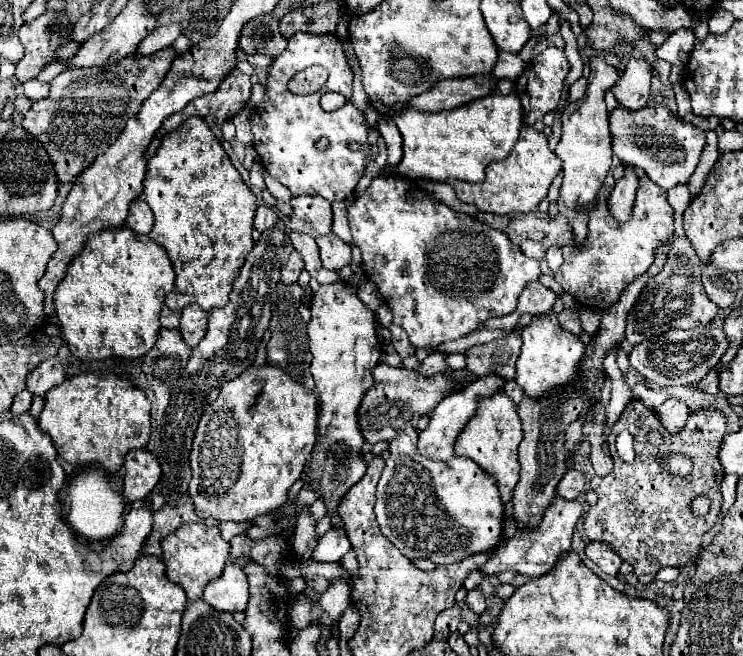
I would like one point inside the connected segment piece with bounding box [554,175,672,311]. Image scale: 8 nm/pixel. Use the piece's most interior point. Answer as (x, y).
(612, 256)

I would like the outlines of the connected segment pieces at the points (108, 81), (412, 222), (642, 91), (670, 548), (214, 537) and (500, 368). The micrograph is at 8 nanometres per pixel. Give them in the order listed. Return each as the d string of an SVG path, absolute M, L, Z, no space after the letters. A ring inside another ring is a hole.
M174 47L160 49L152 55L130 53L112 65L64 71L52 79L50 95L32 103L22 119L22 127L44 145L60 183L76 179L106 151L106 145L118 139L126 121L134 117L146 97L158 89L176 55Z
M378 175L370 183L370 189L356 197L348 207L348 221L354 243L362 251L366 277L376 283L378 293L394 315L394 323L406 329L414 347L436 347L460 339L478 329L482 321L512 313L522 289L540 277L540 263L528 259L506 233L474 221L464 213L452 211L432 195L420 193L410 179L400 175Z
M638 57L628 59L626 71L620 81L612 87L618 103L624 103L628 109L640 109L646 105L650 97L650 81L652 81L652 65Z
M630 401L608 435L614 471L606 477L594 477L590 481L590 487L600 497L598 503L584 515L584 533L588 539L610 543L624 561L634 565L636 577L644 573L656 575L664 567L684 567L688 561L694 561L702 551L704 533L712 529L722 507L720 483L724 479L724 471L718 461L718 447L724 433L726 417L718 409L700 407L698 411L690 411L686 425L672 435L652 409L648 409L642 401ZM646 429L658 429L664 435L664 443L660 447L644 445ZM620 431L630 431L634 435L636 459L632 463L622 461L616 447L612 447ZM672 451L680 451L692 459L694 471L688 477L674 475L662 467L660 457L670 455ZM694 495L708 495L712 499L712 509L706 517L692 515L690 499Z
M184 523L172 535L162 539L162 551L166 577L186 591L188 601L196 601L202 597L204 587L212 579L220 577L230 553L230 545L220 537L218 527L208 527L204 523Z
M516 335L470 347L466 351L466 369L476 377L498 373L506 379L514 379L520 347L522 339Z

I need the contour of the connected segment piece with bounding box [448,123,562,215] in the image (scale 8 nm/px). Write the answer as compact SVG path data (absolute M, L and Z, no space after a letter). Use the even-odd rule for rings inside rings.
M522 125L520 139L512 147L510 155L502 161L494 161L486 169L486 179L482 183L468 183L468 181L448 181L454 189L460 201L476 205L480 211L490 213L530 213L538 209L538 203L546 197L550 183L560 173L562 161L548 149L548 137L540 131L536 131L532 125Z

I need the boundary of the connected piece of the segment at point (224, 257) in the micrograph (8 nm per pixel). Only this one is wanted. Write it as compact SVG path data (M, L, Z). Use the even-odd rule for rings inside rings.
M190 117L180 129L166 133L162 137L162 145L148 159L142 197L154 211L154 219L156 219L150 237L166 247L176 271L176 287L166 297L168 309L182 311L190 303L200 305L204 311L210 311L214 307L224 307L228 303L232 283L238 277L240 267L244 265L244 259L254 245L252 217L254 217L256 197L244 185L240 173L230 163L220 141L214 137L214 133L200 117Z

